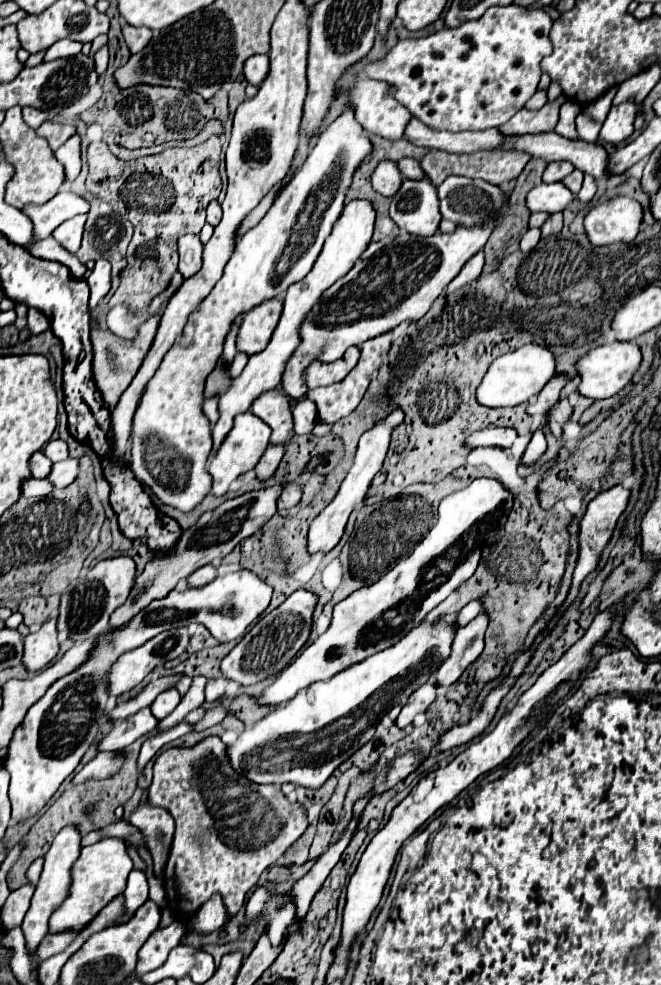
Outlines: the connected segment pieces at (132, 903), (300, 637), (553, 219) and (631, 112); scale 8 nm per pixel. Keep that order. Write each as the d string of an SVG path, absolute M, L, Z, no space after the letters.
M133 869L129 873L127 887L125 887L125 917L123 917L123 923L133 917L133 913L139 909L139 905L143 905L147 901L147 897L149 897L147 875L141 869Z
M297 589L277 609L257 621L257 625L235 645L235 649L223 659L221 671L227 679L239 681L241 685L253 685L275 673L279 673L307 643L313 627L313 611L319 597L309 589Z
M555 213L549 217L549 221L543 223L541 227L541 237L549 237L549 235L557 235L563 229L563 215Z
M625 101L621 105L613 105L603 127L599 133L599 139L605 143L623 143L633 133L633 121L635 121L635 109L637 105L633 101Z

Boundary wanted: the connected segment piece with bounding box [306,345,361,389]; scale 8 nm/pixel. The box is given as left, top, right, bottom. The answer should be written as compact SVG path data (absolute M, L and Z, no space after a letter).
M349 347L345 355L333 363L323 363L323 361L311 361L306 369L306 382L309 389L327 385L327 381L341 381L359 361L359 347Z

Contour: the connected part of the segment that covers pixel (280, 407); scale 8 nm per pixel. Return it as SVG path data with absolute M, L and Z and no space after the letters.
M267 391L255 399L251 405L251 411L259 415L267 425L273 429L271 445L289 445L293 437L293 411L287 395L273 391Z

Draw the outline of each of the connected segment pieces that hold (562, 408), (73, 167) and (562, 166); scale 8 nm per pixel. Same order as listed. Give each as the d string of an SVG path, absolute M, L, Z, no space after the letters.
M561 401L561 403L555 403L551 409L551 425L549 425L549 431L555 435L555 437L563 437L563 425L571 419L571 413L573 413L573 407L569 405L569 401Z
M73 135L69 141L65 141L57 151L55 151L55 157L57 161L65 167L65 183L63 187L67 189L81 173L81 153L79 153L79 135Z
M561 161L561 163L549 163L547 169L545 169L545 173L543 173L543 181L545 181L545 183L563 181L573 169L575 169L575 167L573 167L571 163L565 163L565 161Z

